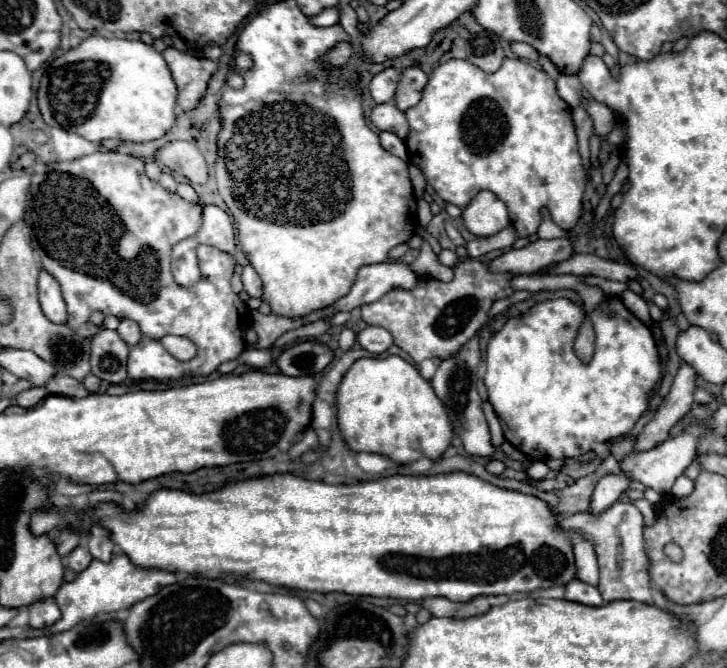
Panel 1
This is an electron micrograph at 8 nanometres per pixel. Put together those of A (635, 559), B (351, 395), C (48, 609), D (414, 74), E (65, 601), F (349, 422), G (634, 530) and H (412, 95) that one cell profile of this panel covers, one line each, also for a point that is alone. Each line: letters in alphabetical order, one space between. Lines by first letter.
A G
B F
C
D H
E

